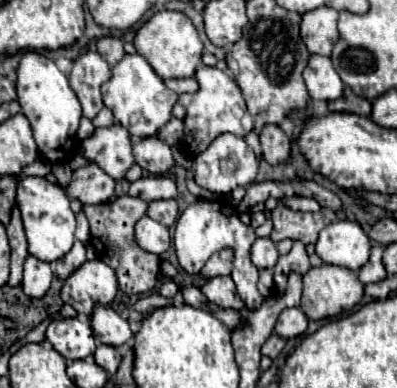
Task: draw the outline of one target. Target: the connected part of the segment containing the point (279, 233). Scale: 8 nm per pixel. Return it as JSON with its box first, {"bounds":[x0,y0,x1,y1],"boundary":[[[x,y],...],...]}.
{"bounds":[270,205,338,245],"boundary":[[[278,205],[272,211],[274,229],[272,229],[270,239],[272,241],[282,241],[282,239],[290,237],[290,239],[298,239],[306,245],[316,243],[318,233],[334,221],[338,221],[338,215],[332,209],[322,207],[316,213],[302,213],[302,211],[292,211],[284,205]]]}

